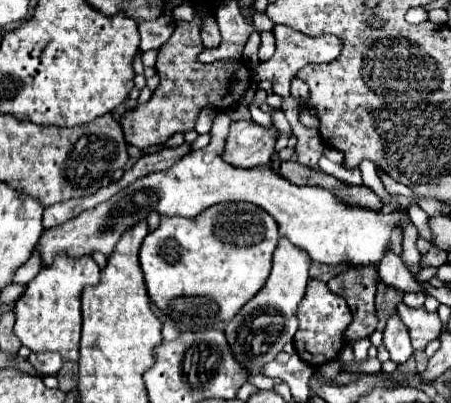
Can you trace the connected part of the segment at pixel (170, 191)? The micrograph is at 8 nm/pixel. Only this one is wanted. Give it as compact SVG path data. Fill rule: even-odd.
M221 112L213 124L215 132L211 134L211 142L205 148L185 154L169 170L139 178L111 200L81 212L77 218L45 230L35 248L41 254L43 266L51 266L53 258L59 254L69 258L83 258L91 256L93 252L103 252L105 256L111 256L119 238L139 220L145 220L151 212L157 212L159 216L195 218L205 208L219 202L251 202L261 206L277 220L279 232L295 246L307 250L313 260L325 264L351 262L353 266L379 264L383 252L391 246L391 228L399 224L399 214L381 214L341 204L341 200L337 200L329 190L291 184L289 180L275 174L269 164L249 170L233 168L221 160L221 150L231 126L231 118Z

